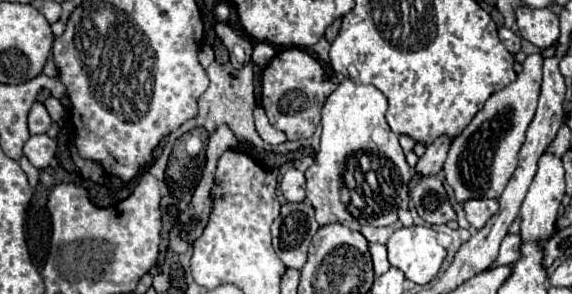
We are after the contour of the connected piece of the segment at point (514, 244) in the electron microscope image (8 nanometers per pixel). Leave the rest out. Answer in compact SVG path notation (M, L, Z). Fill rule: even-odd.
M506 235L500 245L500 255L492 263L492 269L502 265L512 265L518 259L518 255L520 255L520 235Z

